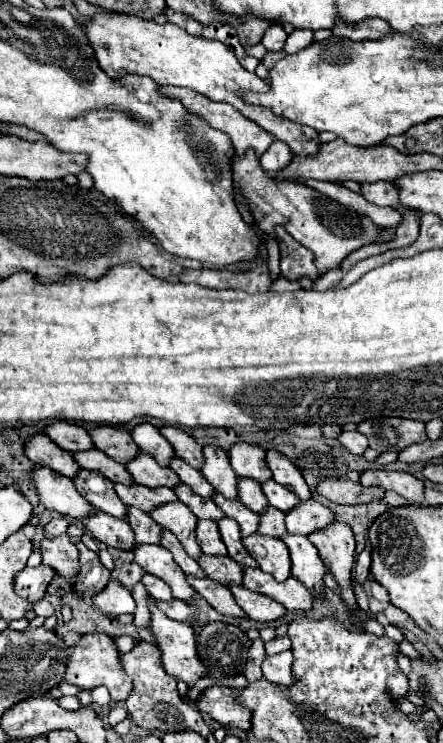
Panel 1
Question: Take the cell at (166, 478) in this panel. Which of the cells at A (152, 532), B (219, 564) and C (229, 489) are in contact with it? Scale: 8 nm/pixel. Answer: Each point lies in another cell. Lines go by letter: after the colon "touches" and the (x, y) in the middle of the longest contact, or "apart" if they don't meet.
A: apart
B: apart
C: apart

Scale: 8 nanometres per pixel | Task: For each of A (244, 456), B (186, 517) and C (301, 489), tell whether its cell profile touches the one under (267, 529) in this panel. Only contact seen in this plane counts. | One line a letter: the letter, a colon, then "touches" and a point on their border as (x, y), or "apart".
A: apart
B: apart
C: apart

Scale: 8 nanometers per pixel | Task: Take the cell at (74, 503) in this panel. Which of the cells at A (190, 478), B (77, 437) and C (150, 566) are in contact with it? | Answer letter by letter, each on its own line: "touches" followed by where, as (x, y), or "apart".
A: apart
B: apart
C: apart

